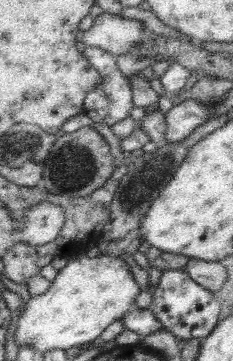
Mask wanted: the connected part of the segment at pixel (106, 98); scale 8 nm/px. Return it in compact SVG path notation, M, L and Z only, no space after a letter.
M85 46L83 53L88 62L99 72L100 85L87 94L84 99L83 108L85 115L93 120L91 126L95 123L106 123L112 126L114 123L130 116L130 111L134 108L132 102L132 91L128 78L119 70L116 63L116 57L112 56L108 51L100 47Z

